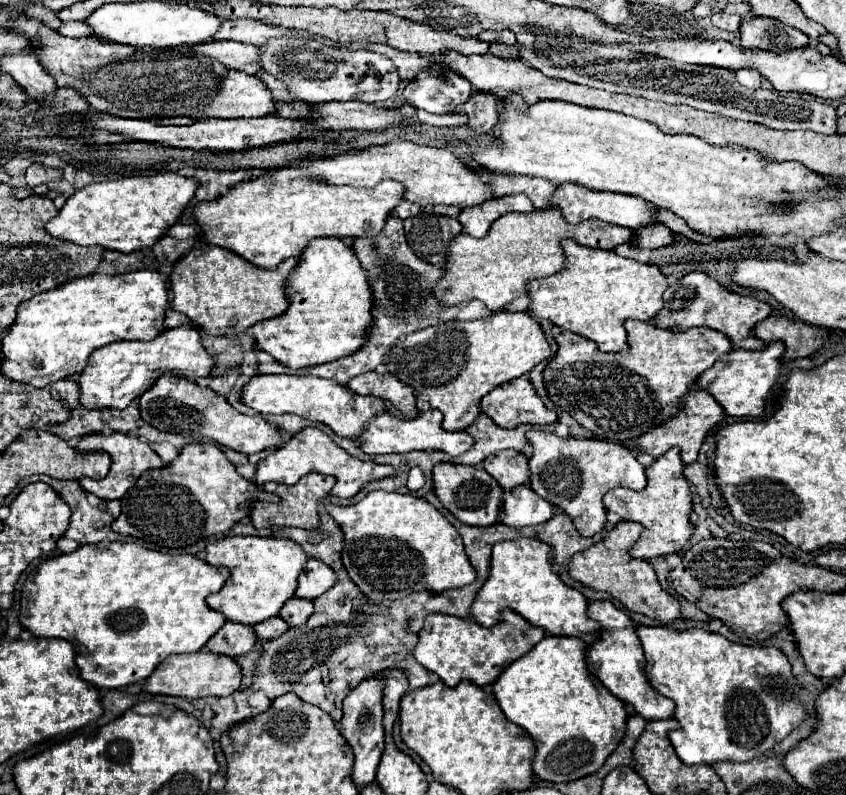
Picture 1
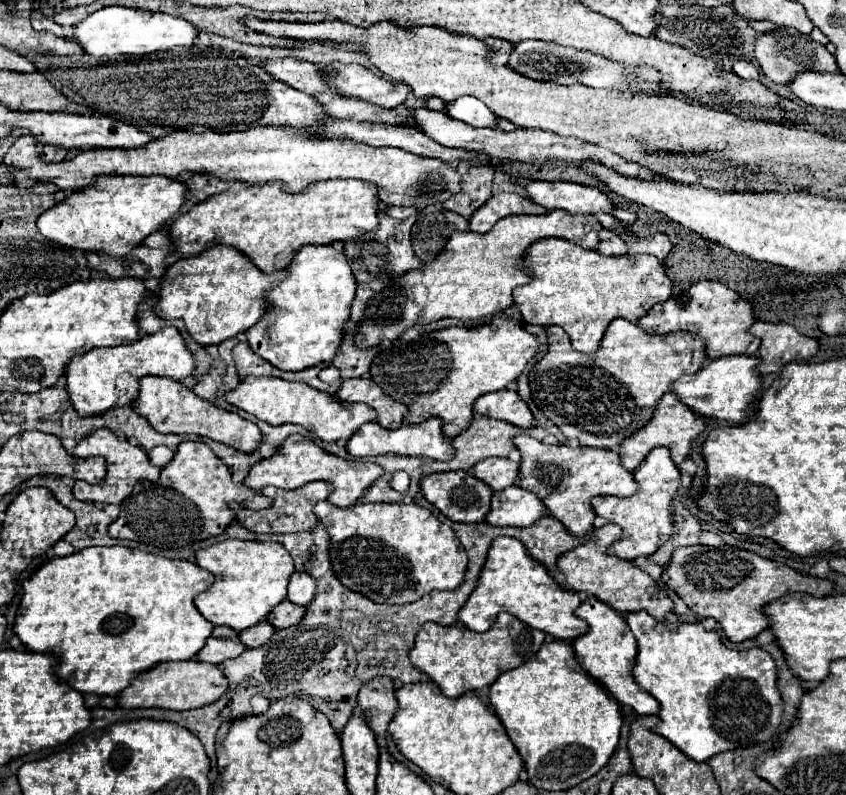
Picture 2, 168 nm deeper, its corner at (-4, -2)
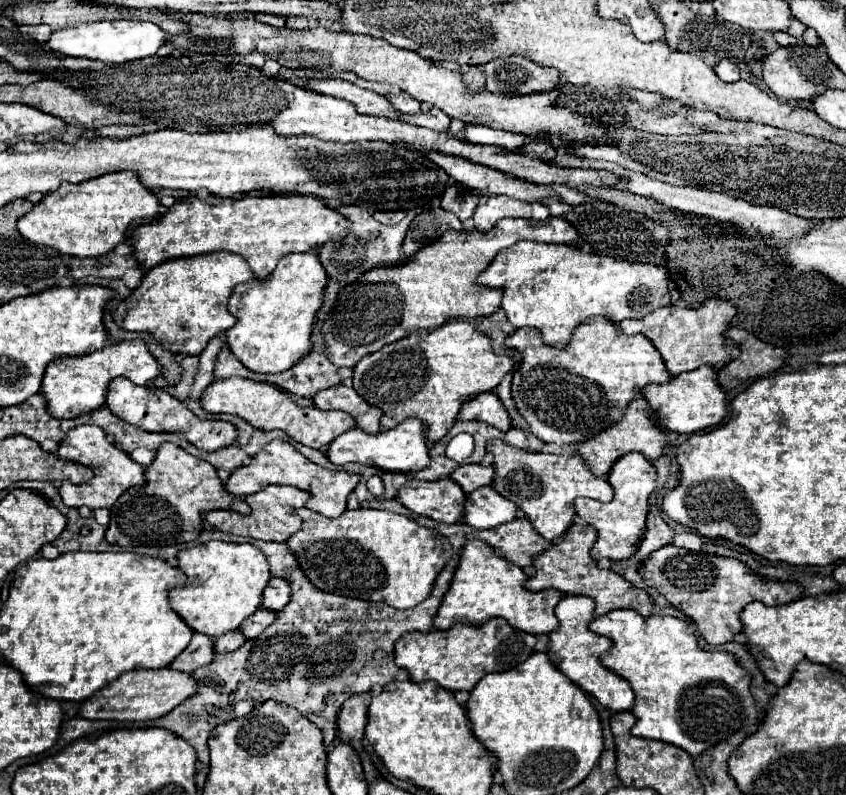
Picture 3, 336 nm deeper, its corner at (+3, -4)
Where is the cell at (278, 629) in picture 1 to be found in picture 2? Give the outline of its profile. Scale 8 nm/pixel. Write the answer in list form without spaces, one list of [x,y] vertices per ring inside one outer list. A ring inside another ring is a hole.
[[[258,622],[258,626],[252,626],[250,630],[242,630],[238,638],[246,648],[256,648],[262,646],[272,634],[274,634],[274,626],[270,626],[268,622]]]

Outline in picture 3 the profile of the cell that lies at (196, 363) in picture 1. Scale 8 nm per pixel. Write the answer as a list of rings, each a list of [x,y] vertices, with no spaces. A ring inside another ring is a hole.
[[[127,340],[113,346],[107,346],[103,350],[97,350],[95,354],[85,356],[63,356],[55,358],[47,370],[43,388],[47,398],[47,412],[55,418],[75,418],[79,414],[87,414],[91,410],[97,410],[105,404],[109,382],[117,376],[125,376],[133,380],[139,386],[149,384],[163,372],[163,366],[159,360],[149,352],[147,344],[143,340]]]

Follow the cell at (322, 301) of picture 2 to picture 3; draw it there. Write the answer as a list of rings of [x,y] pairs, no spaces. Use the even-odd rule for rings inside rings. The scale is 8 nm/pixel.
[[[285,254],[277,268],[263,280],[251,280],[245,284],[235,286],[231,298],[229,298],[229,310],[237,318],[237,324],[225,332],[227,344],[231,352],[237,356],[241,364],[245,364],[253,372],[263,372],[263,374],[277,374],[293,368],[299,360],[303,360],[311,348],[311,332],[317,320],[317,312],[321,310],[325,288],[329,284],[329,276],[319,262],[315,254]]]

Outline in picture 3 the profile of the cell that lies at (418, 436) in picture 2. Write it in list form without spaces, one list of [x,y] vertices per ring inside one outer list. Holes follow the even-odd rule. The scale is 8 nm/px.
[[[407,418],[397,428],[383,430],[375,436],[367,434],[359,428],[347,430],[345,434],[337,436],[329,444],[327,458],[337,466],[343,466],[347,462],[361,462],[361,464],[371,464],[371,466],[377,466],[377,468],[383,468],[383,470],[389,470],[389,472],[415,472],[415,470],[427,468],[431,464],[423,424],[417,418]]]

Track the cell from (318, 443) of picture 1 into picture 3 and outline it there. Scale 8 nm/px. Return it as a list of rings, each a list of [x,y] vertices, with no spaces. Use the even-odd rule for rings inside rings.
[[[273,440],[259,454],[253,456],[251,464],[247,464],[243,468],[237,468],[231,474],[231,478],[227,480],[225,488],[231,490],[235,496],[245,498],[249,494],[255,494],[255,492],[263,490],[269,484],[277,484],[277,486],[291,484],[291,486],[297,486],[301,490],[311,492],[311,498],[305,504],[307,508],[311,508],[315,512],[321,512],[323,516],[337,518],[347,508],[347,496],[355,490],[357,482],[359,482],[359,474],[349,474],[345,470],[337,470],[337,472],[335,470],[325,470],[325,468],[313,464],[301,452],[297,452],[289,442]]]

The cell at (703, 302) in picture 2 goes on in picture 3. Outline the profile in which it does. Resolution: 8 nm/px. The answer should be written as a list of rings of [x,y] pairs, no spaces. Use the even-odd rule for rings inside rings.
[[[707,296],[699,308],[679,308],[679,306],[663,306],[655,308],[649,316],[637,320],[623,320],[619,328],[625,334],[645,334],[655,348],[661,352],[667,370],[675,376],[681,372],[695,370],[703,364],[713,368],[723,368],[731,360],[735,360],[741,350],[739,346],[725,336],[731,320],[737,316],[737,310],[731,306],[729,300],[721,300],[717,296]]]

